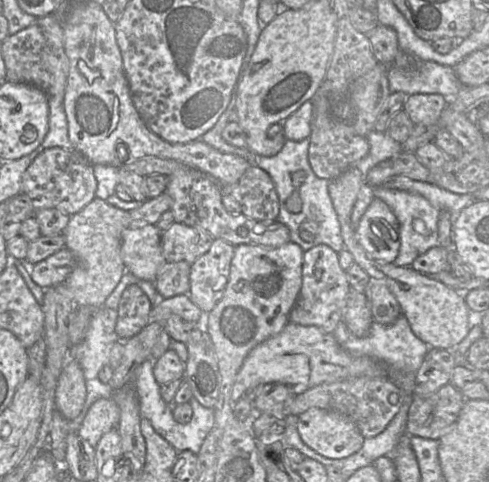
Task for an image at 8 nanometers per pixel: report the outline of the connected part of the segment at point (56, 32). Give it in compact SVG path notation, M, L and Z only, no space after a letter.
M53 15L37 18L28 28L9 35L1 46L7 81L36 86L48 96L64 97L69 60L64 50L62 23Z

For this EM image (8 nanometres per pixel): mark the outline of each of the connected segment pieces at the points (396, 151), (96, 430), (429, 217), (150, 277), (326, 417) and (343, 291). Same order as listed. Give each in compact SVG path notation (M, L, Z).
M374 129L366 138L369 143L369 153L355 164L364 176L375 165L402 153L401 143L394 141L384 132L377 132Z
M101 398L89 408L78 434L96 448L101 437L108 431L117 428L120 419L120 408L114 399Z
M374 187L374 197L385 202L396 216L400 227L401 246L394 264L410 267L413 261L430 248L438 245L439 210L423 196L397 189Z
M156 224L126 228L121 233L120 253L126 270L141 280L155 282L158 270L165 262L162 253L162 233Z
M310 408L298 417L298 432L308 447L330 459L358 452L365 440L351 418L321 408Z
M320 244L303 254L302 287L289 314L289 322L303 326L317 326L333 333L342 320L346 299L350 292L346 271L339 264L339 253Z

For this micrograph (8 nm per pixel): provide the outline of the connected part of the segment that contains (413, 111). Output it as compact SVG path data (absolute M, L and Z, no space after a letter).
M415 94L407 96L403 111L414 125L433 125L446 105L447 98L440 94Z

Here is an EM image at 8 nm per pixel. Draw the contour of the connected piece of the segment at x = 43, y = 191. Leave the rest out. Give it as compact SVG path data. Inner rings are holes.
M59 147L45 149L26 169L22 177L22 192L27 195L34 210L55 208L69 216L82 210L88 203L96 198L97 181L93 174L92 164L76 150L65 151Z

